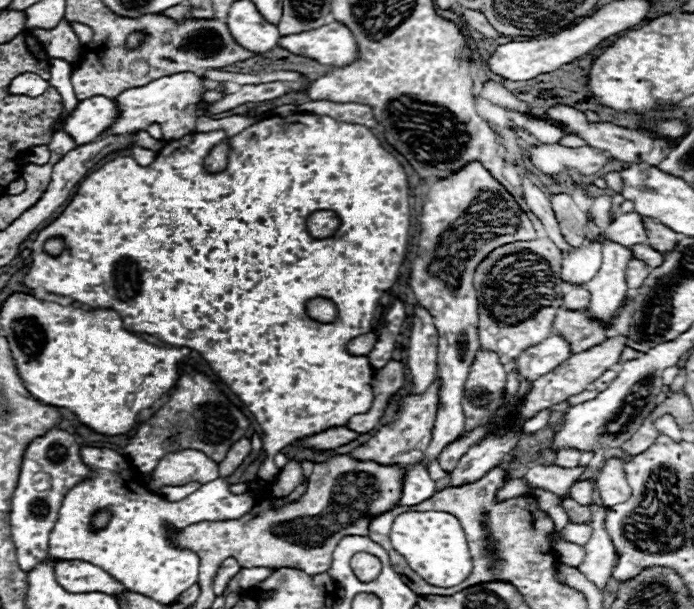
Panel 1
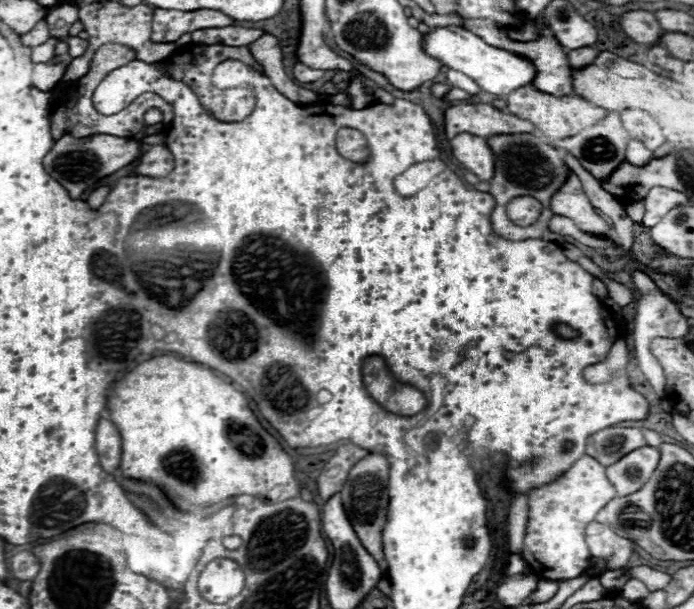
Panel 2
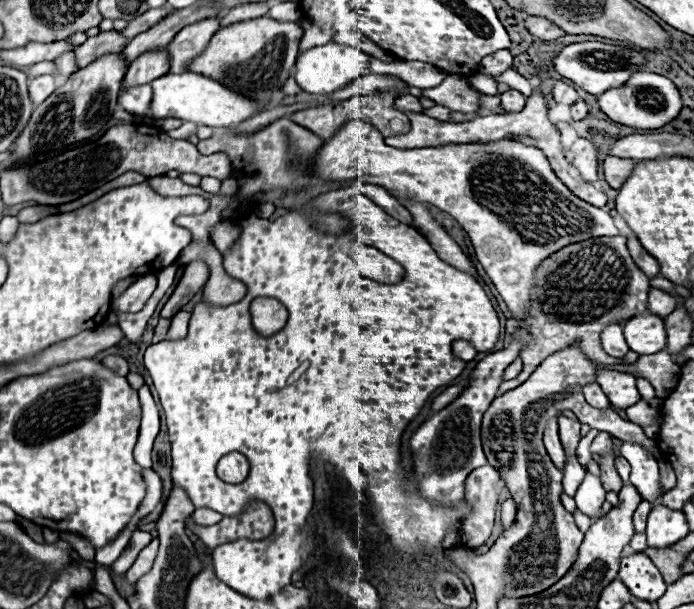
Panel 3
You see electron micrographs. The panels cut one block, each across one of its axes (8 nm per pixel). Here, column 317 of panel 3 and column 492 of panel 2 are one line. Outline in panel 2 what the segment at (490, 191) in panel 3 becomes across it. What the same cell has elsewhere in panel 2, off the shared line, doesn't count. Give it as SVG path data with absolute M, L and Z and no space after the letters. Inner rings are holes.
M460 134L450 140L450 148L454 158L480 180L490 180L494 176L494 156L484 138Z

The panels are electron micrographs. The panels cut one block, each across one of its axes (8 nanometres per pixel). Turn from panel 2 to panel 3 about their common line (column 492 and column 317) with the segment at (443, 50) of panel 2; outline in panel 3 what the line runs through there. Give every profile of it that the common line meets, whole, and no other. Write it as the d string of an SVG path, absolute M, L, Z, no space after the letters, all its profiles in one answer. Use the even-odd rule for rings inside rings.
M328 42L320 48L310 48L308 52L302 52L298 56L296 82L308 94L332 94L332 92L352 84L358 76L366 74L368 64L370 64L370 56L364 54L362 50L352 48L352 46L342 46L336 42Z

